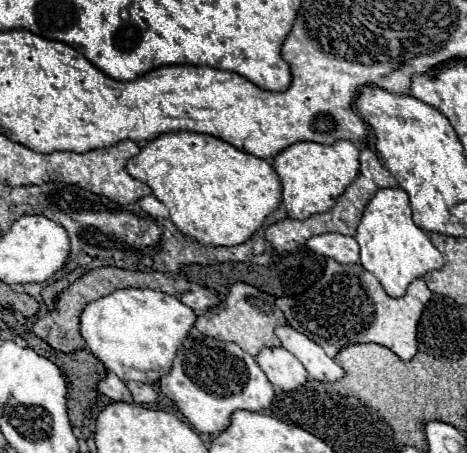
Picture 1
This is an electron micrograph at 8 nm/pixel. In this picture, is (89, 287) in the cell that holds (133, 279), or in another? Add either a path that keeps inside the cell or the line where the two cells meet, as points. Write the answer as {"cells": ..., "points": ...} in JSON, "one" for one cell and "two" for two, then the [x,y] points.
{"cells":"one","points":[[98,278]]}

